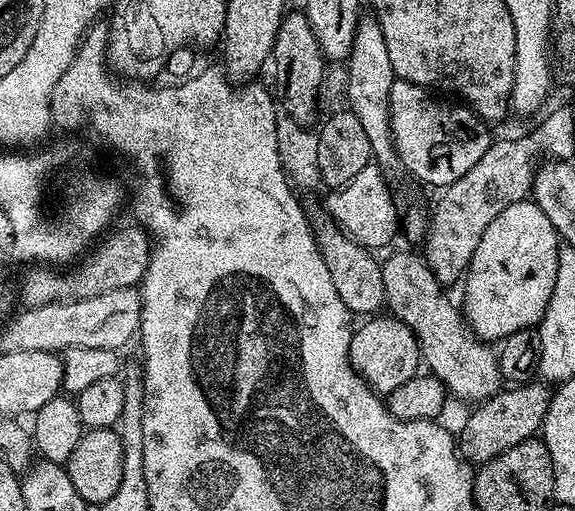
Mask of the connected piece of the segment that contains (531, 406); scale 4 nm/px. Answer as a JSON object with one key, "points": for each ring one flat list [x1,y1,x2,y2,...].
{"points":[[529,382,508,389,509,392,501,390,483,401,477,407,480,409,465,422,464,429,458,432,459,451,471,457,477,465,483,466,524,440,533,439,543,429,544,416,550,405,550,392,547,392,549,389,540,382]]}

